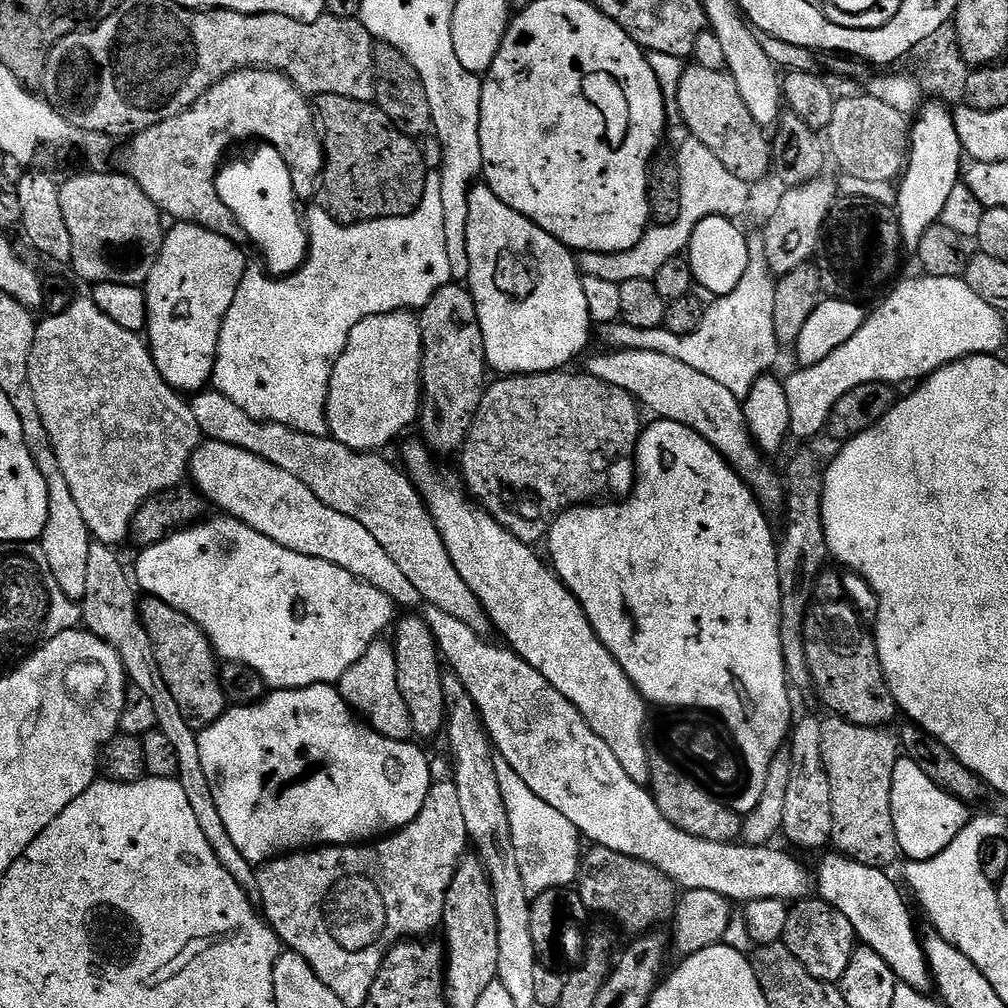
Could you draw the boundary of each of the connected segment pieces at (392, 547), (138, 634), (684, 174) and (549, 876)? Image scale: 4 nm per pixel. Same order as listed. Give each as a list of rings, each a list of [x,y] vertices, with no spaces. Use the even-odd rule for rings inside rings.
[[[215,390],[195,393],[190,403],[194,419],[207,439],[238,446],[250,454],[266,458],[266,462],[274,462],[278,470],[294,474],[294,478],[310,486],[314,495],[322,498],[330,510],[338,510],[338,514],[362,522],[362,526],[378,538],[382,550],[394,558],[402,574],[406,574],[421,601],[424,599],[433,604],[431,607],[435,611],[450,614],[450,618],[458,618],[458,622],[466,622],[466,626],[475,632],[484,634],[489,631],[490,621],[484,607],[470,586],[462,582],[462,574],[454,570],[454,562],[450,562],[450,554],[446,554],[438,526],[434,526],[424,500],[407,475],[397,465],[396,469],[384,454],[355,452],[327,435],[311,436],[281,424],[265,424],[263,420],[250,418],[246,410],[234,406],[230,398]]]
[[[93,543],[90,546],[90,559],[86,562],[86,592],[82,601],[82,624],[87,631],[94,633],[102,642],[106,642],[120,656],[129,681],[135,691],[146,694],[150,698],[150,706],[156,715],[158,731],[166,734],[167,740],[174,745],[178,753],[178,779],[182,790],[186,790],[186,798],[194,815],[198,818],[198,826],[202,826],[202,834],[206,834],[206,842],[210,842],[210,850],[218,854],[218,862],[226,870],[230,870],[230,878],[242,886],[242,890],[252,894],[257,891],[257,869],[242,854],[238,854],[238,846],[226,831],[226,825],[218,814],[218,805],[214,802],[214,794],[210,791],[210,782],[206,782],[206,774],[202,771],[202,754],[198,754],[198,732],[192,728],[186,718],[182,718],[182,710],[178,710],[178,702],[170,695],[170,686],[162,678],[162,670],[158,666],[158,658],[154,658],[154,650],[150,642],[150,634],[146,634],[144,624],[140,620],[140,606],[137,589],[133,577],[120,565],[113,549],[106,544]]]
[[[685,138],[680,144],[680,153],[677,154],[676,160],[674,159],[674,167],[678,173],[682,198],[682,210],[678,218],[674,218],[674,222],[669,224],[649,227],[638,246],[630,246],[630,250],[579,253],[581,276],[602,278],[605,282],[614,282],[616,285],[631,282],[634,278],[655,280],[658,270],[662,270],[665,262],[670,262],[670,258],[681,255],[687,249],[698,222],[711,216],[740,218],[736,216],[747,210],[750,185],[742,178],[730,174],[730,170],[726,170],[726,166],[722,166],[722,162],[718,162],[718,158],[714,158],[714,154],[710,154],[710,150],[702,146],[702,142]]]
[[[494,759],[494,770],[498,774],[498,786],[502,786],[502,802],[510,814],[510,834],[514,838],[514,854],[518,854],[518,870],[522,874],[522,886],[526,886],[529,897],[542,894],[551,888],[571,889],[577,883],[582,859],[582,837],[580,831],[564,815],[558,814],[514,774],[510,762]]]

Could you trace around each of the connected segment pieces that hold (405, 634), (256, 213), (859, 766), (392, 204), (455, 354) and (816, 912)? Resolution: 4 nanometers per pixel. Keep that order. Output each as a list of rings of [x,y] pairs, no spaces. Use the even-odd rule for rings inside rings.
[[[423,615],[404,616],[396,624],[396,640],[393,639],[391,645],[398,662],[398,691],[402,693],[402,702],[406,702],[406,710],[410,712],[412,731],[417,737],[421,736],[421,741],[432,740],[439,732],[441,735],[445,731],[448,714],[448,707],[442,698],[445,675],[436,635]]]
[[[260,144],[250,156],[227,161],[216,176],[215,189],[243,228],[245,237],[262,252],[269,275],[283,278],[296,272],[308,251],[307,229],[298,216],[298,199],[291,170],[276,148]],[[230,162],[230,163],[229,163]]]
[[[832,714],[820,720],[822,726],[822,762],[826,770],[826,778],[830,778],[830,806],[834,814],[834,830],[832,831],[831,847],[835,849],[841,856],[848,856],[854,862],[865,864],[866,866],[880,868],[883,870],[891,869],[891,864],[896,859],[901,859],[902,853],[898,846],[898,834],[894,834],[894,814],[892,813],[892,803],[890,802],[890,794],[892,793],[892,783],[894,782],[894,766],[902,759],[902,745],[895,731],[889,730],[887,727],[867,728],[866,726],[858,726],[854,722],[844,720],[838,715]]]
[[[326,94],[315,97],[314,115],[322,137],[325,163],[314,200],[323,212],[330,214],[330,218],[340,224],[360,224],[364,220],[408,216],[420,205],[430,171],[424,164],[421,145],[413,137],[399,132],[379,104],[358,102],[342,94]]]
[[[453,282],[442,286],[426,302],[426,306],[419,309],[418,319],[422,330],[422,346],[424,357],[422,358],[422,374],[420,375],[420,414],[418,428],[421,428],[422,439],[433,453],[455,453],[463,445],[468,431],[472,429],[474,418],[480,409],[480,403],[484,397],[486,379],[486,361],[484,358],[484,343],[482,342],[482,326],[478,322],[478,310],[472,297],[463,283]]]
[[[821,898],[797,900],[789,907],[782,942],[814,978],[829,982],[839,982],[844,977],[858,947],[854,926],[846,915]]]

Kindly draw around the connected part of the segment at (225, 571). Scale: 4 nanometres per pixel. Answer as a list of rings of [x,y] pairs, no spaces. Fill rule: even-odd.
[[[219,518],[220,520],[205,519],[203,522],[175,532],[170,538],[158,542],[154,546],[143,549],[136,560],[136,572],[134,568],[134,580],[147,595],[157,596],[162,602],[174,606],[174,610],[182,610],[194,622],[198,622],[200,629],[206,634],[206,638],[212,643],[212,651],[221,661],[232,661],[244,664],[257,672],[269,689],[305,688],[315,684],[335,685],[366,654],[366,650],[375,640],[381,639],[380,632],[380,603],[385,603],[386,597],[382,595],[373,584],[367,584],[359,580],[350,570],[342,570],[342,566],[334,566],[334,562],[322,562],[322,558],[310,558],[306,554],[298,554],[294,550],[286,550],[286,546],[278,546],[270,538],[258,534],[250,526],[246,526],[240,520],[231,518]]]

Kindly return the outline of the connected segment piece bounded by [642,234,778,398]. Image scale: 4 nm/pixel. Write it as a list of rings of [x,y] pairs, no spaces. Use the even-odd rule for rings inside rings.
[[[754,234],[748,236],[748,265],[746,274],[742,274],[742,282],[738,282],[736,291],[713,299],[704,310],[704,324],[694,330],[694,334],[679,338],[664,338],[668,340],[643,341],[642,347],[646,350],[654,350],[658,354],[666,354],[670,358],[678,358],[678,362],[686,362],[686,366],[694,366],[694,370],[702,370],[709,378],[714,378],[721,386],[726,386],[730,394],[741,398],[750,394],[754,382],[758,382],[760,376],[769,371],[768,368],[776,360],[778,345],[774,334],[774,294],[776,293],[777,277],[772,267],[764,257],[763,235]]]

